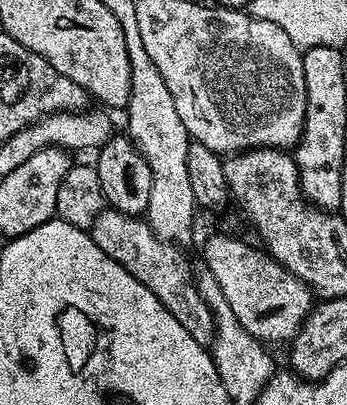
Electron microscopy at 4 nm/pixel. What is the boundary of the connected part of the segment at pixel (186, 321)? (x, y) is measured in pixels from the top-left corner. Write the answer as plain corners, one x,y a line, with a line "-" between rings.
110,206
97,214
97,222
93,222
89,231
93,242
97,242
97,246
101,246
101,250
113,258
113,262
125,266
125,270
129,270
129,274
133,274
141,286
161,298
165,310
169,310
169,314
173,314
173,318
177,318
177,322
181,322
181,326
185,326
185,330
189,330
199,344
210,346
215,343
215,319
205,298
201,298
197,290
191,264
182,247
158,240
146,219
121,214

